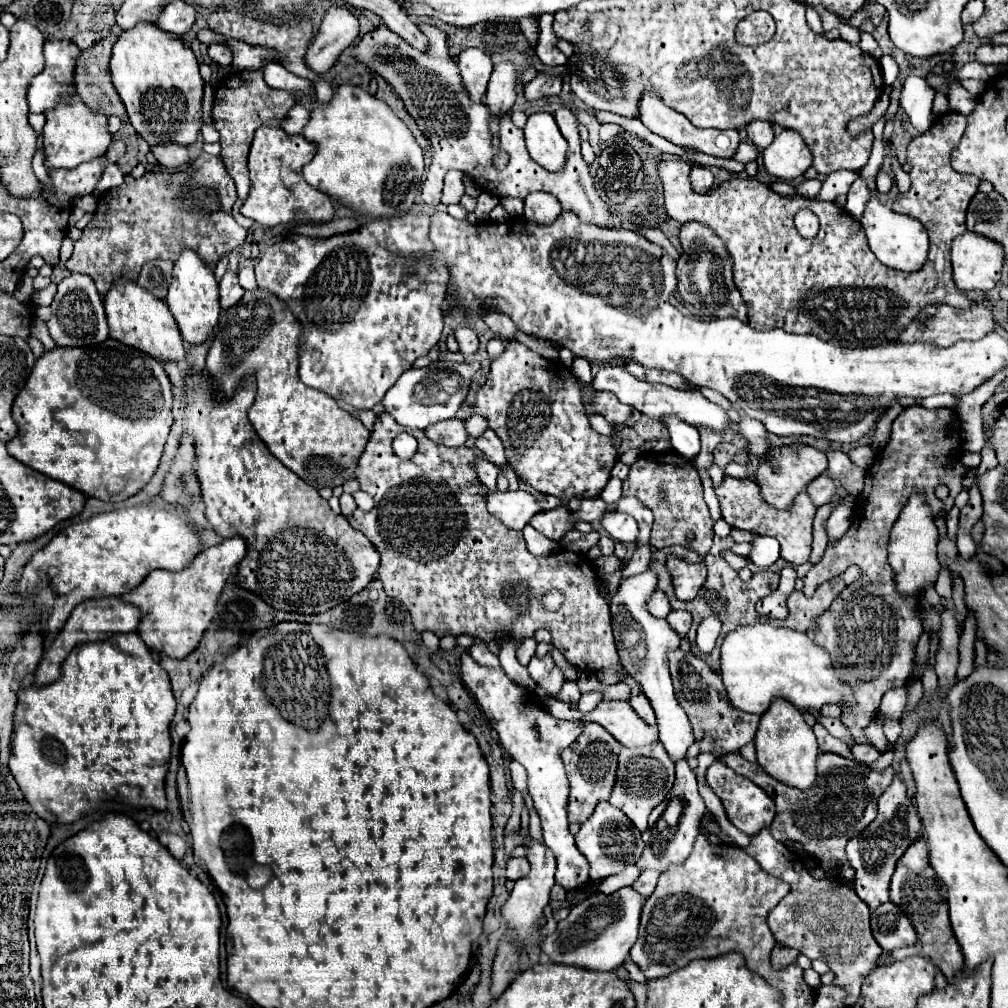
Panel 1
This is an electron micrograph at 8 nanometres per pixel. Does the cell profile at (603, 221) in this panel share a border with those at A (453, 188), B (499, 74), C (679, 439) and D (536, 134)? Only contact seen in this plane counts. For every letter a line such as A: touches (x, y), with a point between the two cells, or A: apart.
A: touches (443, 179)
B: touches (491, 110)
C: apart
D: touches (536, 161)

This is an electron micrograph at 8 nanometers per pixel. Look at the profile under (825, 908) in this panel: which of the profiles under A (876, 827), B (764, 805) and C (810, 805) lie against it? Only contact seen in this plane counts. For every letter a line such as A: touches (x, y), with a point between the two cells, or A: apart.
A: touches (860, 899)
B: touches (759, 831)
C: touches (774, 837)

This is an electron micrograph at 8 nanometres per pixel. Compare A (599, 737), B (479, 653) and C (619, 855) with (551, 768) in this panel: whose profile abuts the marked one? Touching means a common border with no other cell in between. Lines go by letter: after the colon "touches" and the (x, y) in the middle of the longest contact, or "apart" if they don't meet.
A: touches (566, 773)
B: touches (478, 663)
C: touches (583, 856)

